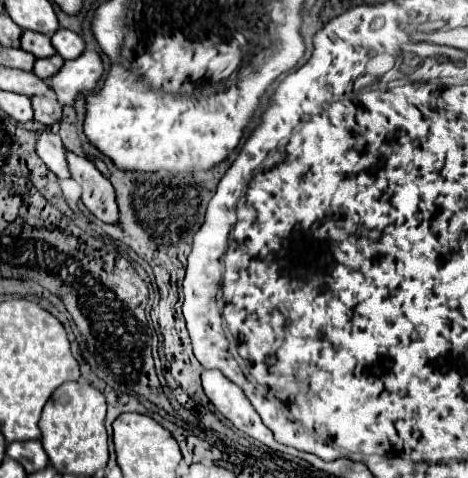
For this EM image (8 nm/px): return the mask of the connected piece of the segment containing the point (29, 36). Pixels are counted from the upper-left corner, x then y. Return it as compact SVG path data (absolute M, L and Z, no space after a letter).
M22 31L22 43L20 47L28 53L32 53L34 57L50 57L54 55L54 47L50 43L50 37L36 33L36 31Z

